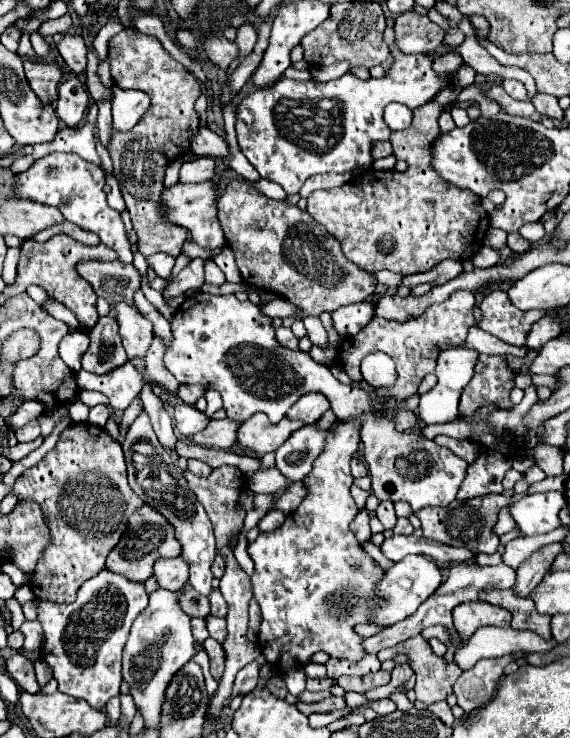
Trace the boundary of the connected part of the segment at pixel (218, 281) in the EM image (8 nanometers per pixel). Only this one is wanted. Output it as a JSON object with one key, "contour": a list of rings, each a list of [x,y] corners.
{"contour":[[[207,260],[207,264],[205,264],[205,282],[213,284],[213,286],[225,284],[225,276],[223,276],[223,272],[217,268],[217,264],[213,260]]]}

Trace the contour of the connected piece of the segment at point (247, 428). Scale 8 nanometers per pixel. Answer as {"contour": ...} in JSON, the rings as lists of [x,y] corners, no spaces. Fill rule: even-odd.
{"contour":[[[253,414],[249,420],[241,422],[237,430],[237,442],[263,456],[267,452],[275,452],[301,426],[301,422],[293,422],[289,418],[273,424],[265,414]]]}

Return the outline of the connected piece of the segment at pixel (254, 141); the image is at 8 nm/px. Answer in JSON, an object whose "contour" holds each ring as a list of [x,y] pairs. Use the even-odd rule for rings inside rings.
{"contour":[[[391,46],[391,56],[393,64],[385,78],[359,80],[355,74],[343,74],[325,84],[281,78],[241,98],[235,124],[237,142],[261,178],[277,182],[287,194],[299,194],[309,176],[371,166],[371,144],[388,141],[391,135],[383,119],[385,106],[395,100],[415,110],[449,84],[431,70],[429,56],[405,56],[395,46]]]}

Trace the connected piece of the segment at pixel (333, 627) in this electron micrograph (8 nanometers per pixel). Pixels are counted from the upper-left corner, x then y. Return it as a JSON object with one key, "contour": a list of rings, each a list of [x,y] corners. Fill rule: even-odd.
{"contour":[[[335,420],[333,436],[329,434],[325,450],[315,460],[309,476],[305,476],[303,486],[307,490],[307,496],[303,498],[299,508],[291,512],[277,530],[261,532],[257,540],[251,542],[247,548],[251,560],[255,562],[255,574],[251,576],[253,596],[259,602],[263,616],[257,644],[261,646],[265,660],[279,672],[309,664],[311,656],[321,650],[327,652],[331,658],[345,658],[349,662],[359,662],[365,656],[365,650],[361,648],[363,636],[355,632],[355,626],[369,622],[365,620],[365,612],[369,604],[377,604],[377,596],[373,596],[373,590],[377,588],[377,582],[381,582],[381,576],[385,576],[385,572],[367,552],[361,550],[359,540],[349,528],[359,510],[349,492],[353,484],[349,462],[357,452],[357,446],[359,420]]]}

